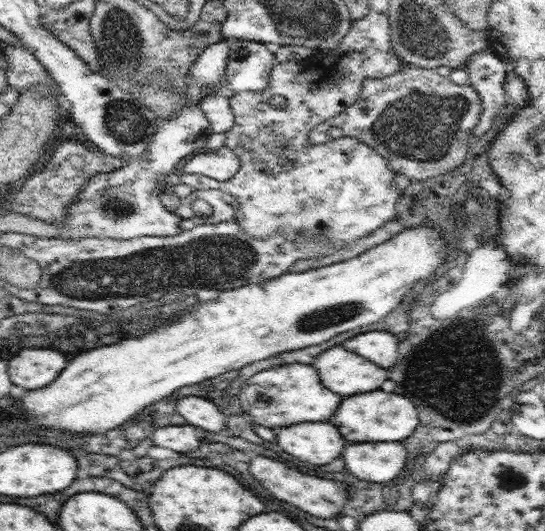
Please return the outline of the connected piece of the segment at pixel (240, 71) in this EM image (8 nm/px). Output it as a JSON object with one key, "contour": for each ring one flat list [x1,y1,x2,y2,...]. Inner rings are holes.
{"contour":[[230,40,226,65,228,94,262,92,270,82,272,69,279,62,264,44,245,40]]}

